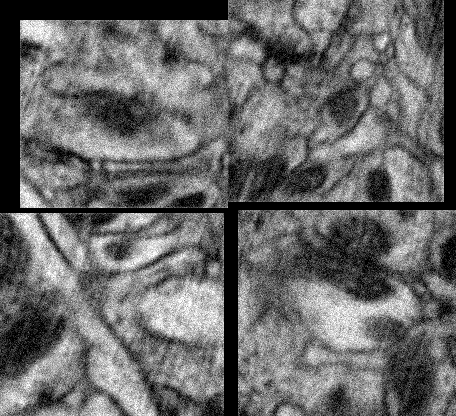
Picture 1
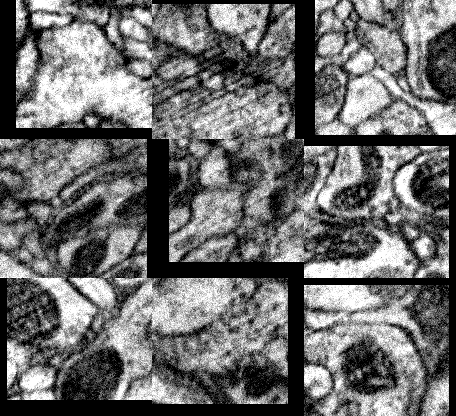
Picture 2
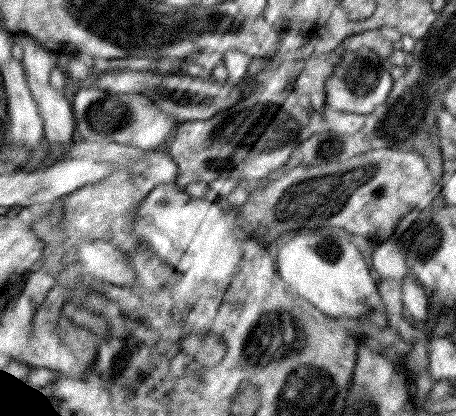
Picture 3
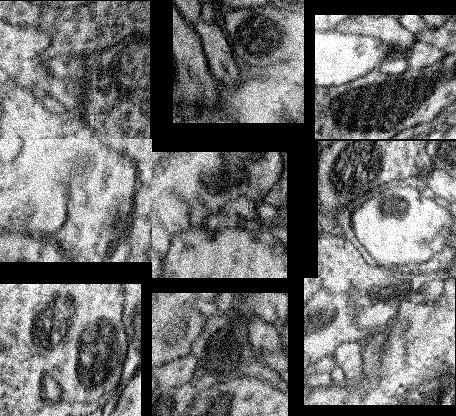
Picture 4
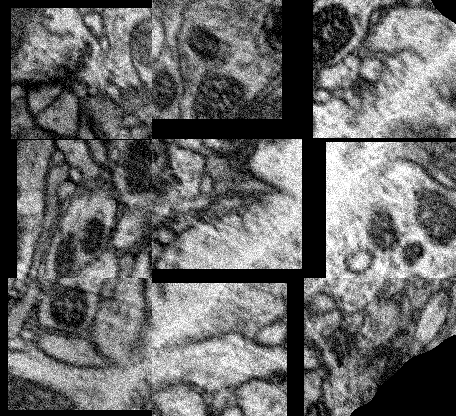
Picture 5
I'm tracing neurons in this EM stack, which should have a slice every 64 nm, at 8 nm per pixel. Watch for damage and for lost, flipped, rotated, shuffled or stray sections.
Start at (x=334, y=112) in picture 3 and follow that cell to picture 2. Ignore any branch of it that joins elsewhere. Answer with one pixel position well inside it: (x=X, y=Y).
(x=365, y=97)

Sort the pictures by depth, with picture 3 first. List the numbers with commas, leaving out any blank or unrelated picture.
3, 4, 5, 1, 2

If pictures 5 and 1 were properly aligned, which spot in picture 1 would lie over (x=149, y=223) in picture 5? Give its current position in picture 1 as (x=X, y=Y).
(x=200, y=225)

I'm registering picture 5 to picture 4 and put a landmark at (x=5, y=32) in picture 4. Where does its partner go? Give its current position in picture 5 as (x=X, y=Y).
(x=200, y=351)

